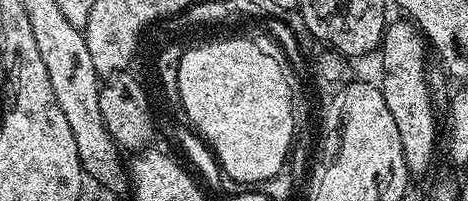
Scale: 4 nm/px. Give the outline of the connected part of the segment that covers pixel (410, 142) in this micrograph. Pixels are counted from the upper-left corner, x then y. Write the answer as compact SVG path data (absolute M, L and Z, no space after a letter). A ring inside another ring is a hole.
M404 17L399 18L393 23L391 20L384 28L384 37L379 45L382 81L379 80L378 86L397 124L398 137L401 138L402 153L408 172L411 176L416 177L416 175L424 174L432 163L436 151L436 117L426 73L426 51L428 52L426 39L415 23Z

